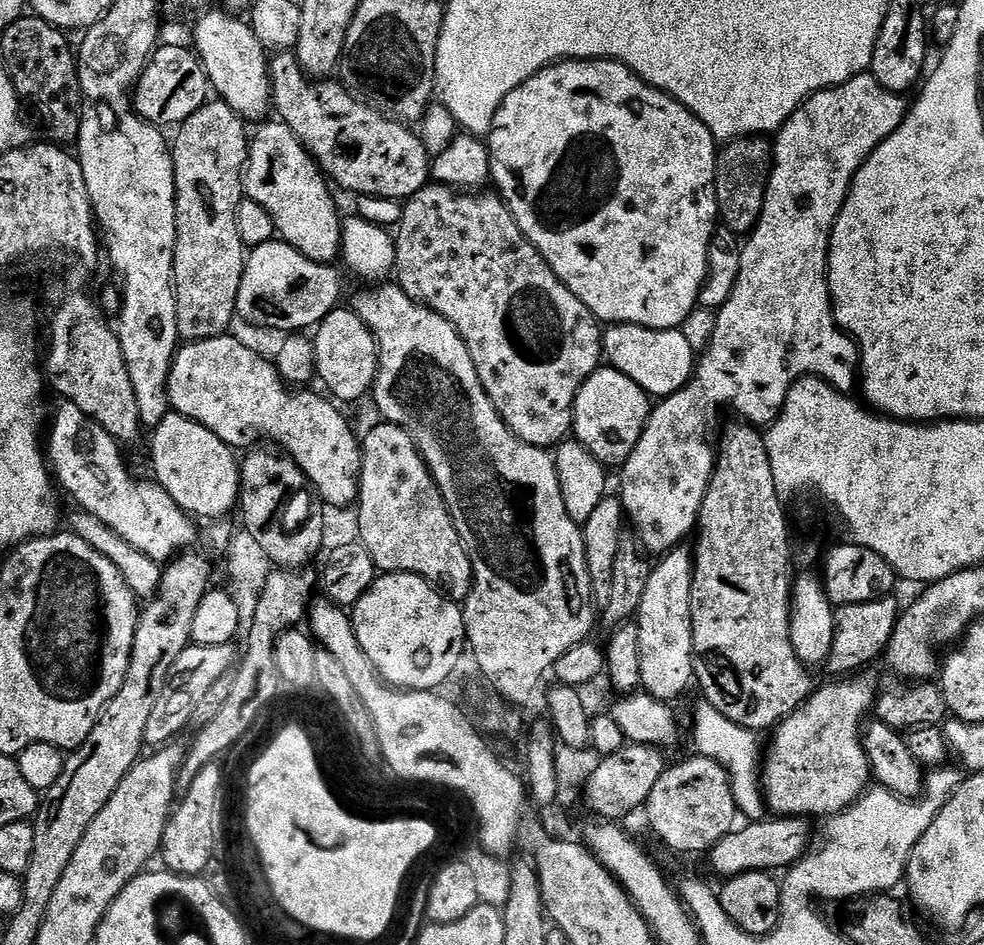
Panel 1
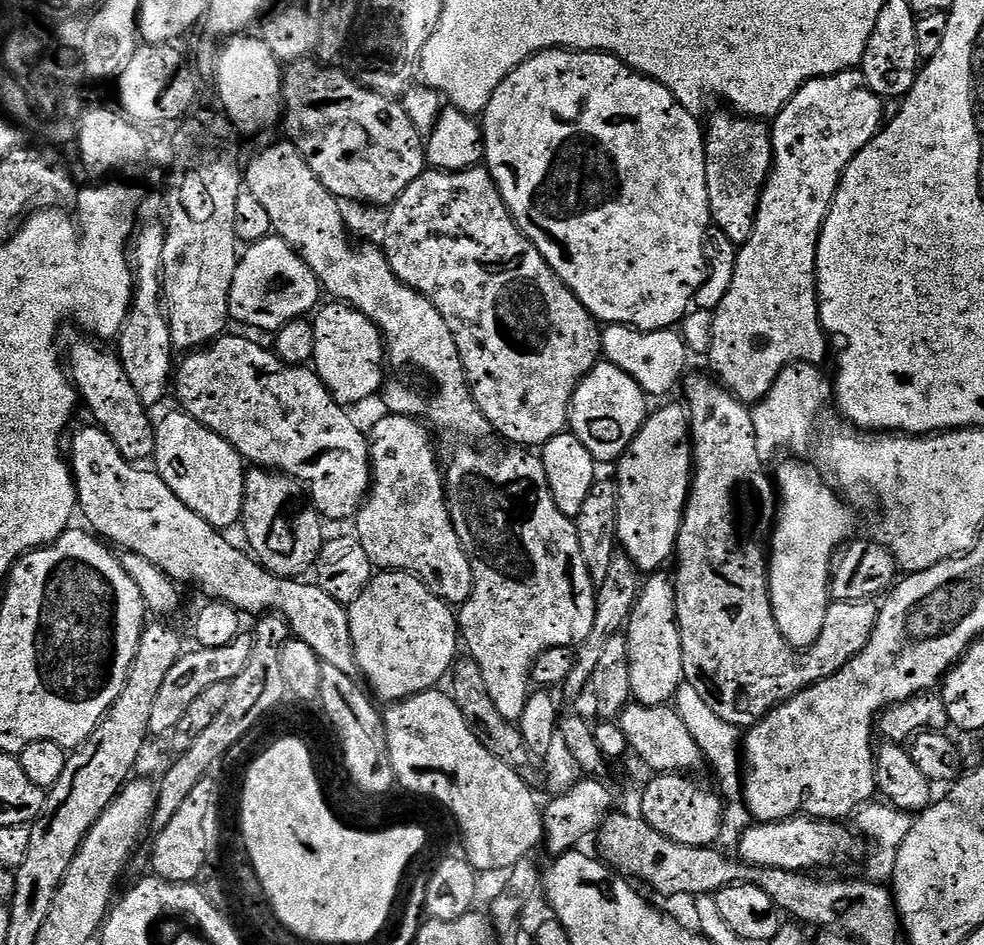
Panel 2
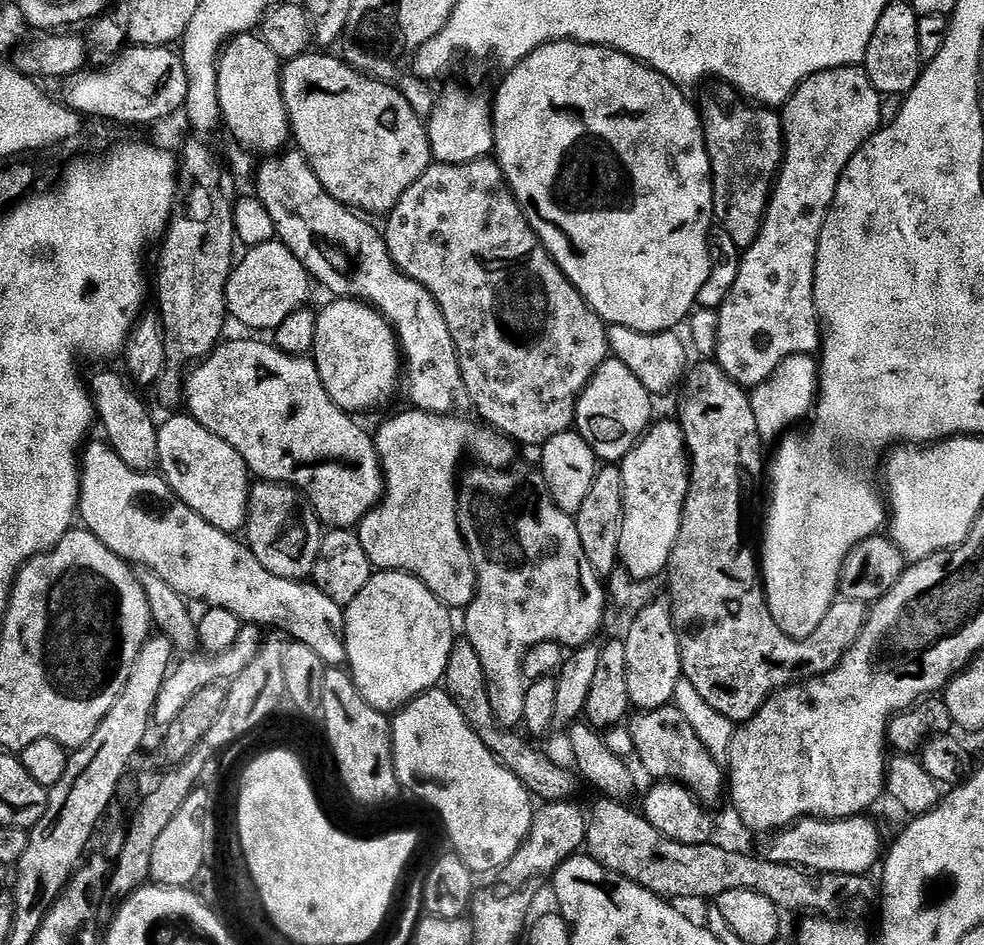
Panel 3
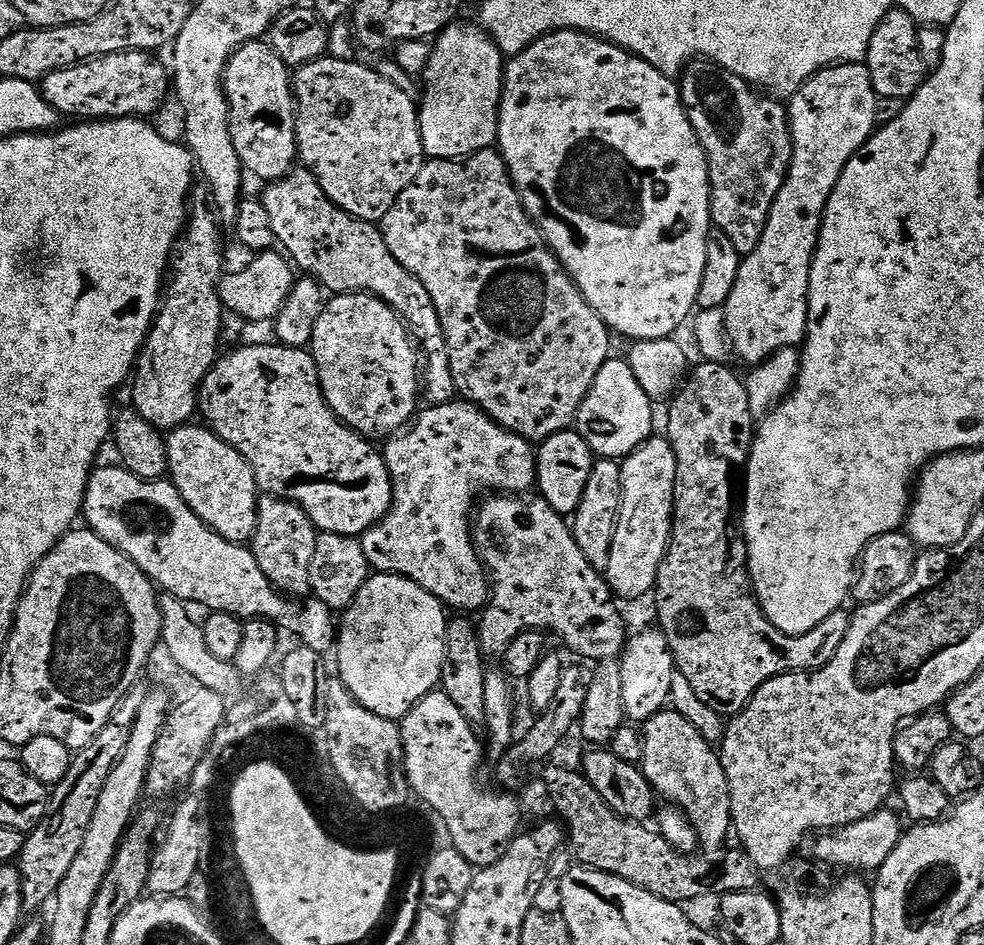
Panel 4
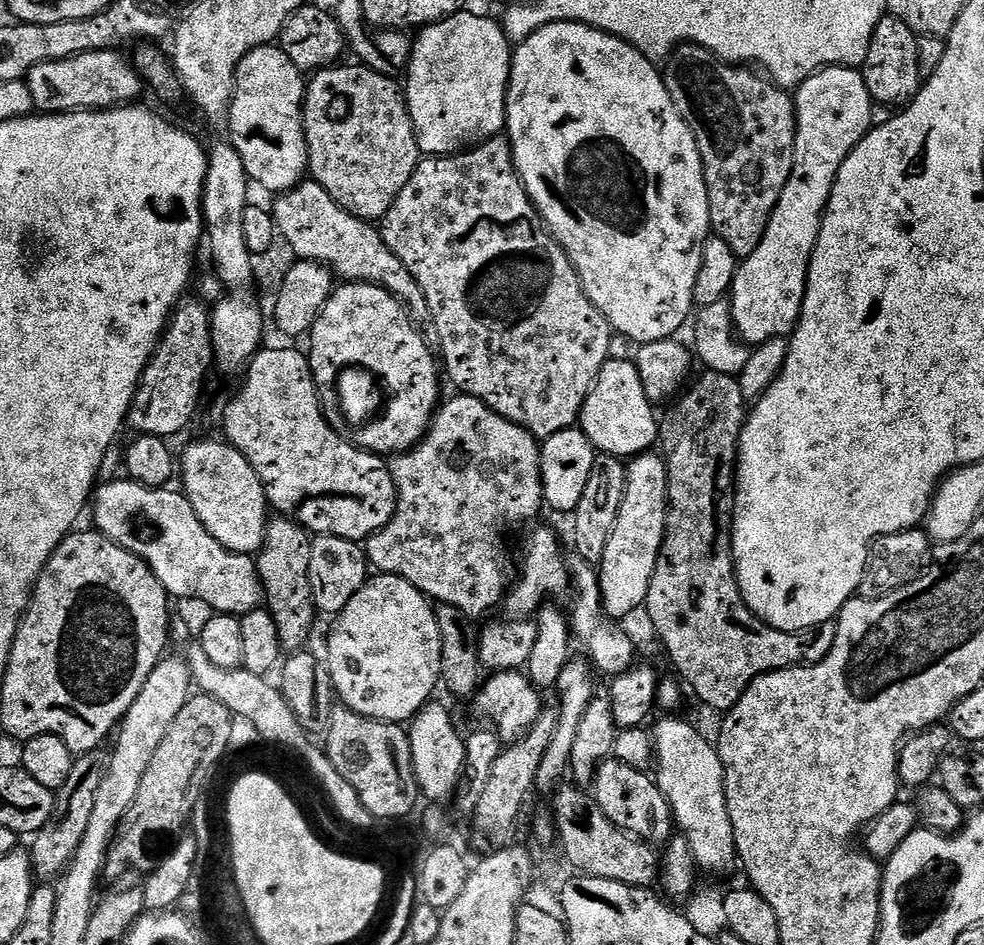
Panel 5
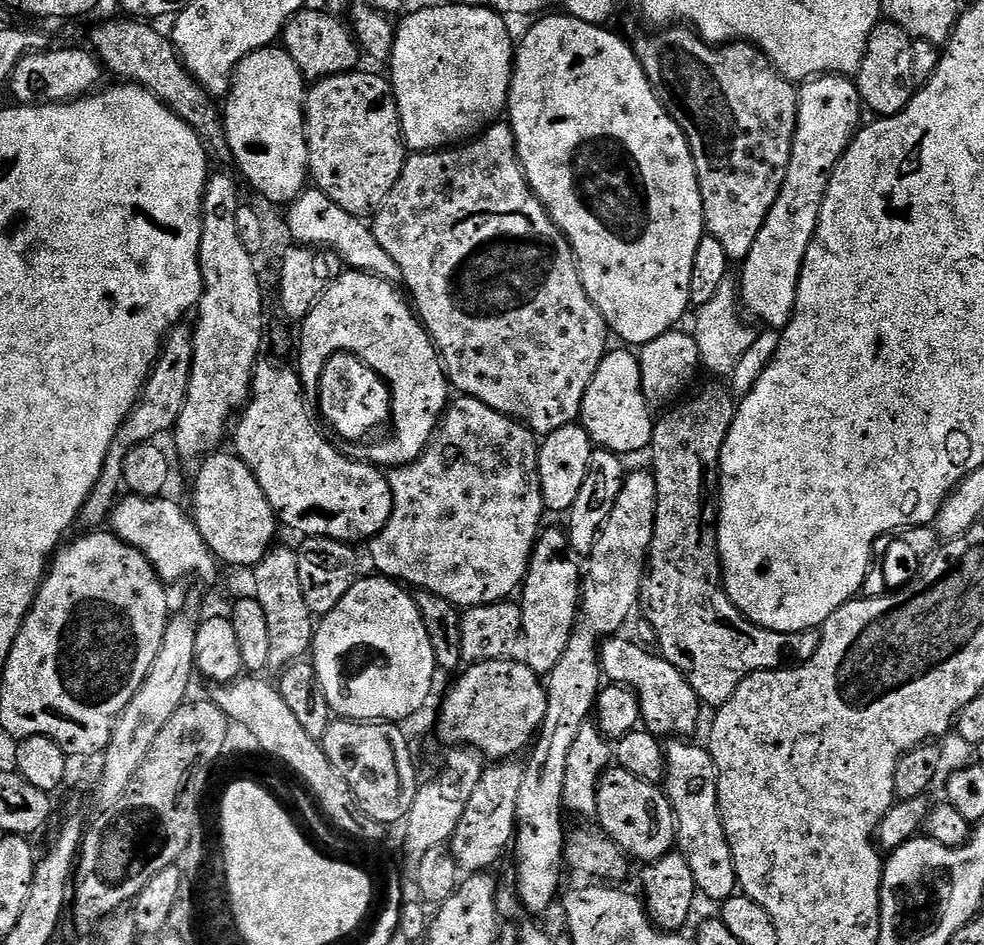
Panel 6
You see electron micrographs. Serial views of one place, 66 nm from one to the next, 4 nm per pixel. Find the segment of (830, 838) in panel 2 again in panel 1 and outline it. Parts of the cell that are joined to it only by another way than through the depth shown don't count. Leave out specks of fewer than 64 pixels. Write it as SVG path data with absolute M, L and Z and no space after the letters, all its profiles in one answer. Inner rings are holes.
M765 818L745 823L745 828L737 827L726 838L719 840L711 852L707 853L706 860L712 863L713 870L720 875L720 878L731 878L743 872L772 872L777 870L776 868L787 870L793 864L797 864L810 847L808 824L809 821L804 818Z

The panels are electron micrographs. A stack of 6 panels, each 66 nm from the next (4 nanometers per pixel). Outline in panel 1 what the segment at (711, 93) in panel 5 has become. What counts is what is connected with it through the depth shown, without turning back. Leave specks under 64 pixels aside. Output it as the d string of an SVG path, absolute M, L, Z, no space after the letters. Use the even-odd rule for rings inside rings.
M763 135L745 136L727 141L716 157L716 201L720 207L719 219L723 227L737 234L751 233L760 220L764 208L764 191L772 172L774 148Z

